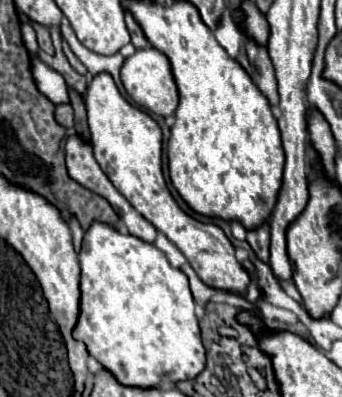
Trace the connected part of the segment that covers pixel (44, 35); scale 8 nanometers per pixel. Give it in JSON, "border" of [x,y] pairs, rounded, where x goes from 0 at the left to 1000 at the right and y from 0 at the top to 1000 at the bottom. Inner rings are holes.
{"border":[[[91,55],[91,60],[96,60],[96,71],[102,71],[102,81],[108,81],[114,121],[120,121],[126,131],[143,131],[143,136],[155,136],[155,111],[149,111],[143,71],[137,71],[137,65],[120,65],[120,60],[108,60],[108,55]]]}

